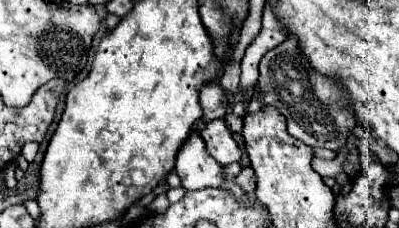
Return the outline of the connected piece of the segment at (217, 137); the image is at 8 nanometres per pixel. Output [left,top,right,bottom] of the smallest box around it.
[201,118,241,166]

